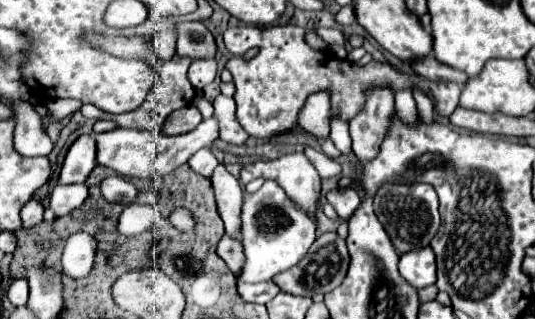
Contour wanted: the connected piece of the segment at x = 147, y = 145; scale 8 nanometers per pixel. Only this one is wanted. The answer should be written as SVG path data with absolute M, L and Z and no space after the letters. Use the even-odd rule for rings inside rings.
M215 118L203 120L193 131L185 135L161 135L157 131L137 131L137 129L113 129L97 135L97 163L125 177L137 179L161 179L173 171L173 161L187 161L195 151L211 147L219 137L219 126Z

